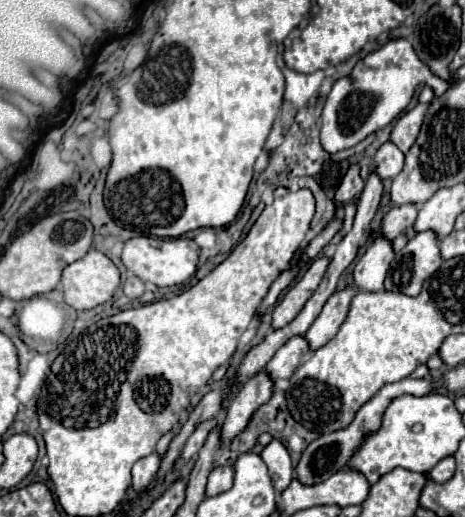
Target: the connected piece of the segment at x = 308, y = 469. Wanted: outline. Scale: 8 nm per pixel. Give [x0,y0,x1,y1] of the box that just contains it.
[296,378,436,486]

